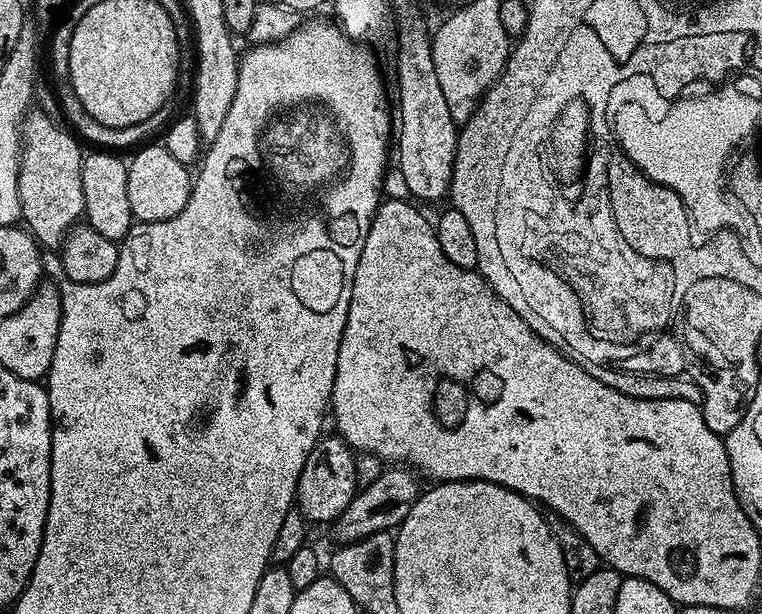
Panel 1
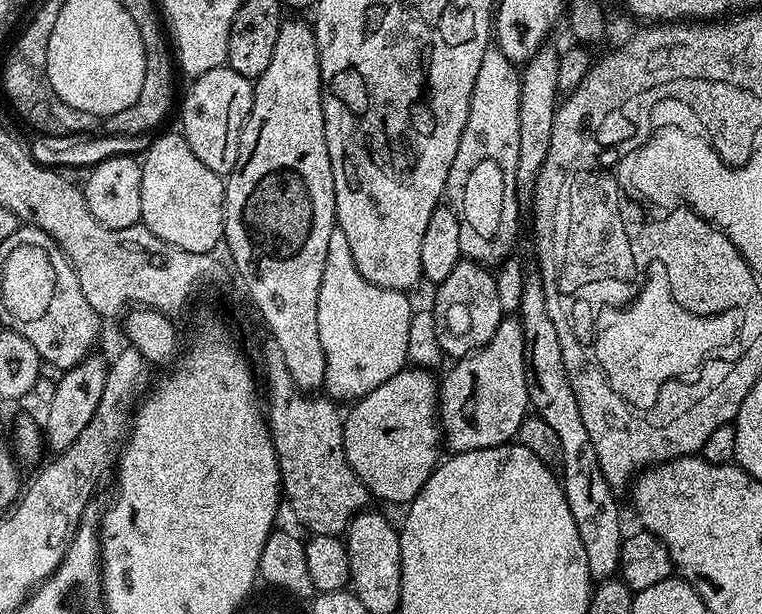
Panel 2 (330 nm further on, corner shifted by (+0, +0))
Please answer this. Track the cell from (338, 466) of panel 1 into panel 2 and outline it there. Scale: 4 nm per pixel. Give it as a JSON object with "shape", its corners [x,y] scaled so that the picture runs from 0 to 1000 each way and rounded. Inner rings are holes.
{"shape":[[[531,598],[530,604],[517,609],[496,635],[474,645],[461,660],[451,678],[451,731],[457,756],[470,772],[484,803],[509,821],[534,822],[554,798],[564,772],[579,754],[580,699],[575,676],[575,619],[556,599]]]}

